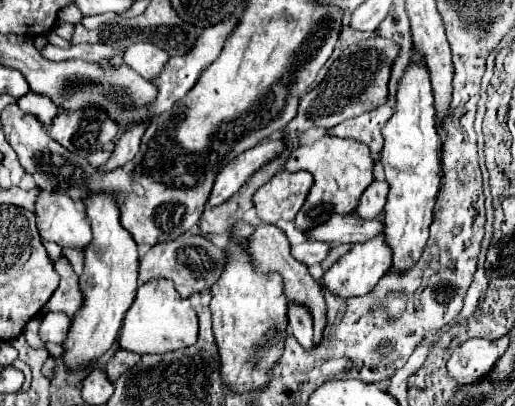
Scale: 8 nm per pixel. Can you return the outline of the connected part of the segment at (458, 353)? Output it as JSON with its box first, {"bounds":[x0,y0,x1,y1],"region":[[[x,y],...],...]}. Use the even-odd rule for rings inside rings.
{"bounds":[447,339,499,385],"region":[[[467,339],[453,349],[447,361],[447,371],[461,385],[475,383],[487,373],[491,373],[497,359],[499,359],[499,351],[493,341]]]}

